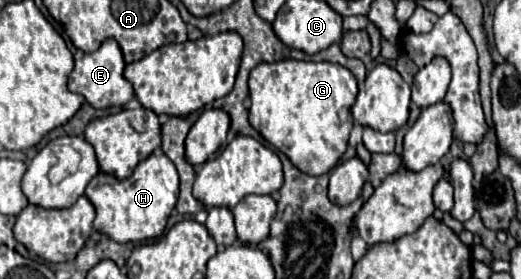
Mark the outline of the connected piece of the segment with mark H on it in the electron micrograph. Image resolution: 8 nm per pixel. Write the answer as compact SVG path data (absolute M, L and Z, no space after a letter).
M153 152L149 158L141 160L135 172L125 180L117 180L109 174L97 174L87 184L85 196L97 210L97 218L93 222L97 232L107 234L121 244L153 240L163 234L167 218L177 204L179 174L175 164L171 164L163 152Z

